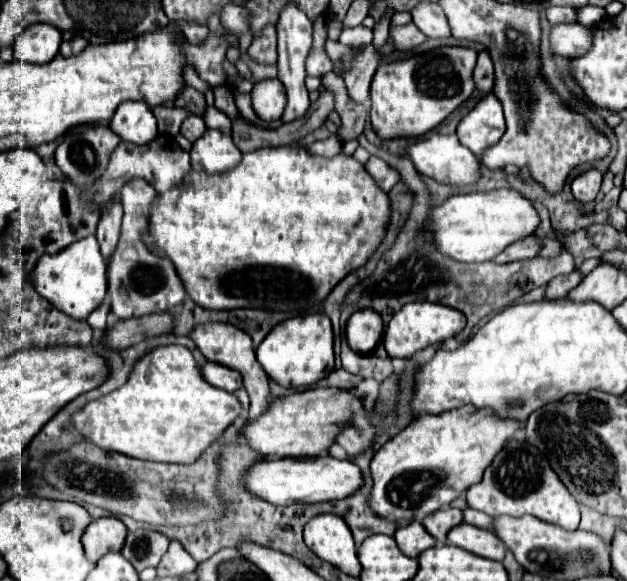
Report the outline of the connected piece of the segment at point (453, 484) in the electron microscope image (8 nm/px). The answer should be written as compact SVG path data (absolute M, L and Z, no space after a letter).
M468 406L468 410L452 410L452 414L424 414L424 418L416 418L374 454L370 464L374 480L368 500L370 508L394 522L404 518L422 522L428 514L456 500L464 490L468 490L468 486L480 482L492 458L504 448L504 442L514 438L518 426L520 422L512 422L512 418L492 418L488 410L472 410L472 406Z

